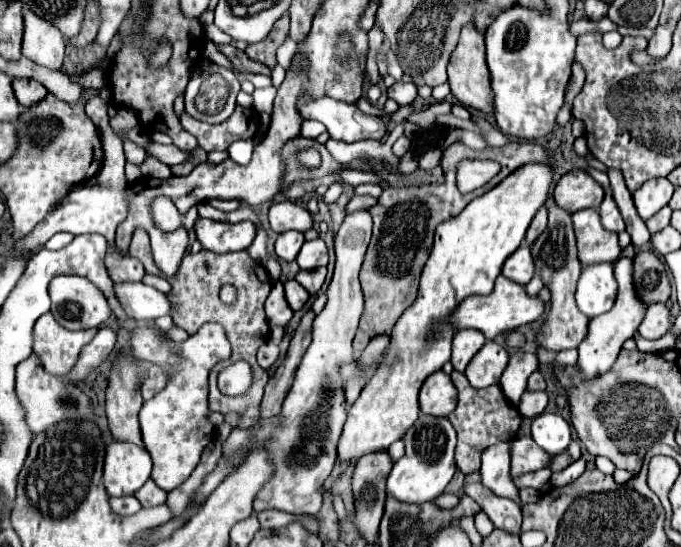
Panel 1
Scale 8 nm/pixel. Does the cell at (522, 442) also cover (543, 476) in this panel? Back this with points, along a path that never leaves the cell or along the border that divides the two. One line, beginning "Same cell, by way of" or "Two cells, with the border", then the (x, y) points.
Two cells, with the border (512, 478), (525, 475), (525, 473), (532, 473), (546, 468)

